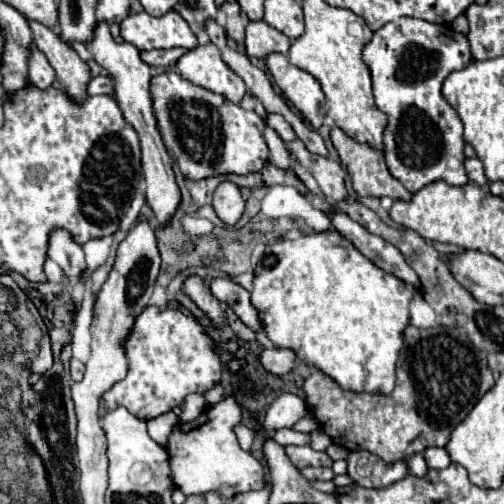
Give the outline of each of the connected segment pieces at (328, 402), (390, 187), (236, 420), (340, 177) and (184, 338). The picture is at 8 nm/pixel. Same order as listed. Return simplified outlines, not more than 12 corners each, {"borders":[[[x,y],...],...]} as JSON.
{"borders":[[[407,326],[387,396],[315,370],[309,410],[385,462],[445,446],[495,384],[457,326]],[[337,126],[331,142],[359,196],[409,200],[381,150]],[[239,390],[173,428],[167,450],[185,494],[259,490],[265,468],[241,450]],[[303,142],[287,144],[329,202],[347,200],[339,162],[311,154]],[[145,308],[105,392],[149,420],[221,380],[193,314]]]}

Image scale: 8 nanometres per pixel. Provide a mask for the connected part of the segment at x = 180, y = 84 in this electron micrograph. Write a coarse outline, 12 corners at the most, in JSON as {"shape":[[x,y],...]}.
{"shape":[[173,70],[151,78],[185,178],[259,172],[265,124]]}

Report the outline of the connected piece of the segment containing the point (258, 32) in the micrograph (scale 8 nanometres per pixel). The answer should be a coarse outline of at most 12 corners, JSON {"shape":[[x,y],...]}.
{"shape":[[265,20],[249,22],[245,48],[249,56],[287,54],[289,38]]}

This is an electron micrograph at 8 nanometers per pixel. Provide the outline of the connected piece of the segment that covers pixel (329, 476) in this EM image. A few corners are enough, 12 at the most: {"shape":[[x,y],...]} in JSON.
{"shape":[[307,467],[300,470],[308,480],[329,481],[331,468]]}

